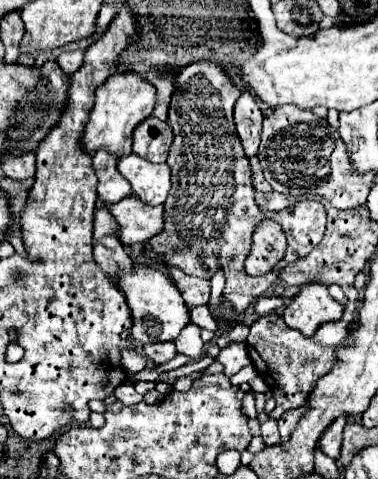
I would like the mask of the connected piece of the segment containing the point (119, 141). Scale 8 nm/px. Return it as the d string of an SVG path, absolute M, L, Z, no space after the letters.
M118 71L110 75L98 89L96 89L96 103L92 107L90 119L86 123L86 131L82 137L82 145L86 151L94 153L96 149L108 149L110 153L122 157L132 151L132 131L134 127L152 115L156 103L156 87L148 83L142 75L132 71Z

